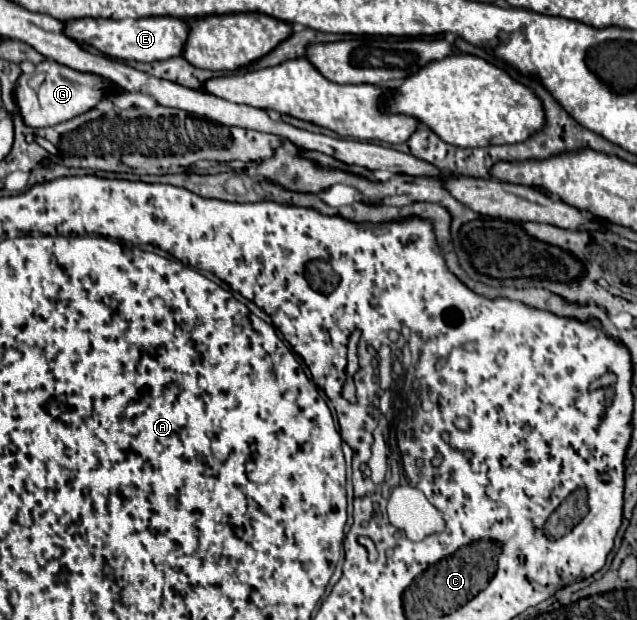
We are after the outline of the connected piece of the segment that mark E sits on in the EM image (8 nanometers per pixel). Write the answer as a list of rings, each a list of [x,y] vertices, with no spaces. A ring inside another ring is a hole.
[[[142,17],[142,19],[78,19],[74,25],[66,25],[66,35],[78,43],[90,43],[104,55],[124,61],[162,61],[178,57],[184,51],[190,35],[190,25],[176,17]]]

